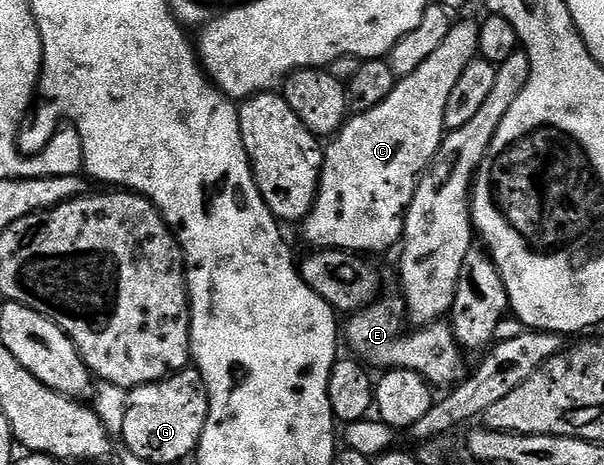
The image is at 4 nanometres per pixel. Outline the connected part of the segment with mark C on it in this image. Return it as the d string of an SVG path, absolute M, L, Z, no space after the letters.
M457 20L450 35L442 39L441 45L416 70L410 71L410 75L399 78L394 91L390 91L390 95L386 95L386 99L382 99L378 107L345 120L340 132L327 142L324 166L320 172L320 190L312 212L302 222L304 237L309 241L309 246L372 255L368 253L384 253L391 245L401 244L404 216L414 199L414 191L434 159L438 147L444 142L446 103L450 100L458 79L462 79L462 71L466 71L466 67L477 60L480 51L479 34L480 26L475 20Z

